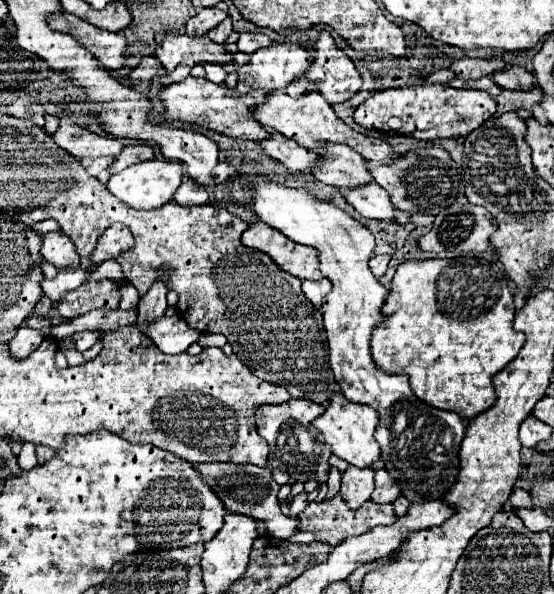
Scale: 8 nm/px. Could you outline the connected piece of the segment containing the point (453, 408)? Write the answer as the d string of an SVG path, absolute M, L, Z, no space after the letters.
M476 256L402 262L392 278L382 314L384 320L372 330L370 338L370 354L376 366L386 374L408 376L416 398L438 410L456 412L464 420L472 420L496 402L492 376L514 360L524 346L524 334L512 328L514 298L504 268Z

